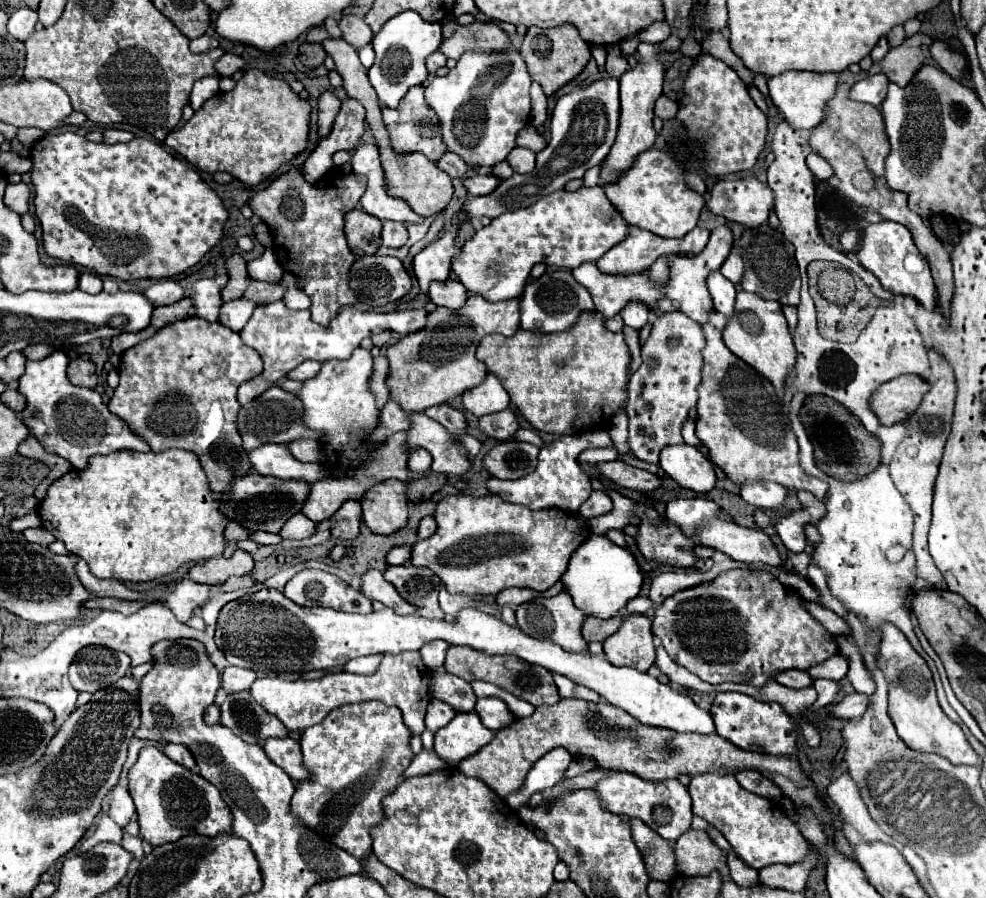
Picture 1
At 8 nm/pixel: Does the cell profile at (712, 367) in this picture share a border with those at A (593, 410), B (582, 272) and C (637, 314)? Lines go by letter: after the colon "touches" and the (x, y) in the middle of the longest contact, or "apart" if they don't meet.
A: apart
B: touches (708, 317)
C: apart

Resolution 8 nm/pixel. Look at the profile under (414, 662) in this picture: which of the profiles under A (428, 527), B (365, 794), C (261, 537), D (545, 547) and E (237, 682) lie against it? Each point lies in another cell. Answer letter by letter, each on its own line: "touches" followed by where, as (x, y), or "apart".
A: apart
B: touches (362, 702)
C: apart
D: apart
E: touches (253, 682)

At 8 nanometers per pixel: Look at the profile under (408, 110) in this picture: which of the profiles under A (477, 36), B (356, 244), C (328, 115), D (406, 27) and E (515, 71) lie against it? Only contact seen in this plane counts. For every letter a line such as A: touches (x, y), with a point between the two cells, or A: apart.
A: apart
B: apart
C: apart
D: touches (408, 90)
E: touches (438, 119)

